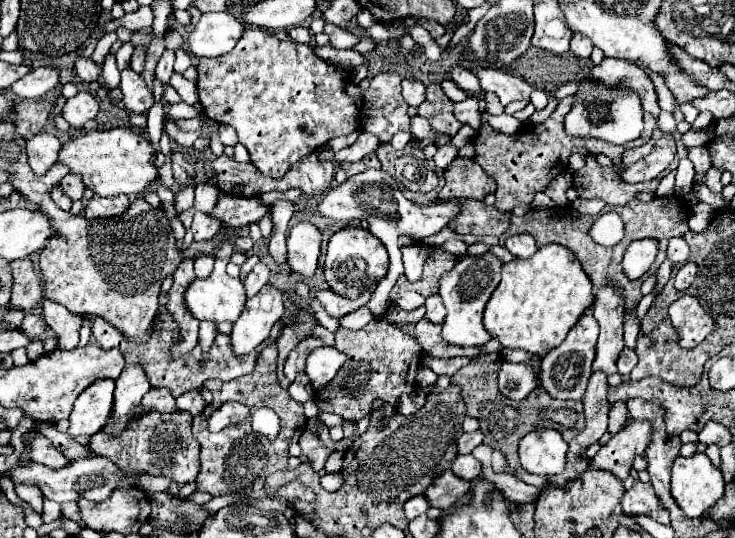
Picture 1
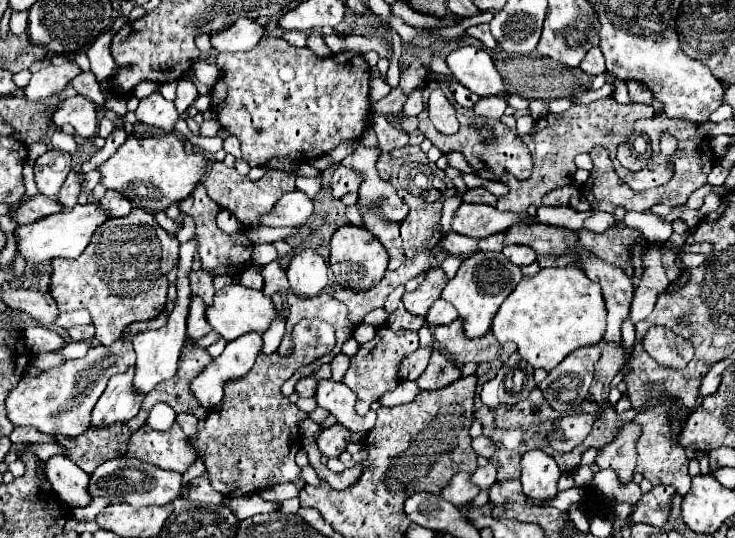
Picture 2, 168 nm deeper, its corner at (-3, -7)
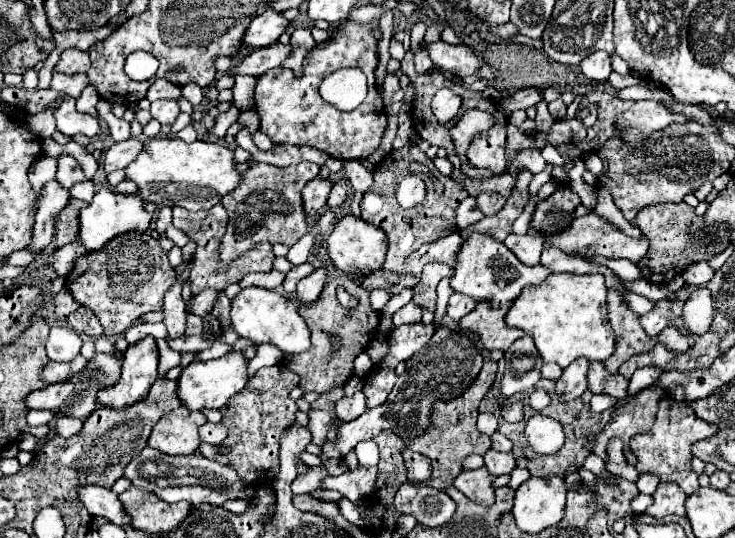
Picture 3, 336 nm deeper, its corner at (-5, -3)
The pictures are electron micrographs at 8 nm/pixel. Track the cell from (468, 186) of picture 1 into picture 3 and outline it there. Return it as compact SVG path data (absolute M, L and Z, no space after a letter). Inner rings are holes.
M481 193L477 197L477 205L483 211L483 215L495 215L503 209L505 199L501 195L495 195L495 193Z

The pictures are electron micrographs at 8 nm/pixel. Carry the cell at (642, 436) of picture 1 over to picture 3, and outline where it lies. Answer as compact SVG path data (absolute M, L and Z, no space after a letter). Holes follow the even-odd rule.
M671 397L661 399L659 403L659 413L655 419L655 425L643 433L643 435L635 435L631 439L631 451L637 455L637 465L635 469L639 473L655 473L661 477L661 481L669 481L669 483L677 483L687 495L695 493L699 489L697 483L697 473L691 469L691 445L695 441L707 439L711 435L717 435L717 427L695 417L693 409L687 405L679 405L677 401L673 401Z

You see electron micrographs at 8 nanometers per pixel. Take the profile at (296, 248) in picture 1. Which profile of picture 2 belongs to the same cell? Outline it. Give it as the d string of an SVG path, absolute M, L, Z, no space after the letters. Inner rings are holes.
M315 249L297 251L287 267L287 279L295 295L315 297L327 285L327 263Z

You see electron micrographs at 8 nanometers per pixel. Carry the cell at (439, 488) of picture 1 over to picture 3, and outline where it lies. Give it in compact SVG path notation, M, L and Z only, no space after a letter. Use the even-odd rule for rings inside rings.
M481 467L475 471L461 471L453 485L471 501L479 505L495 503L495 489L493 489L493 475Z

